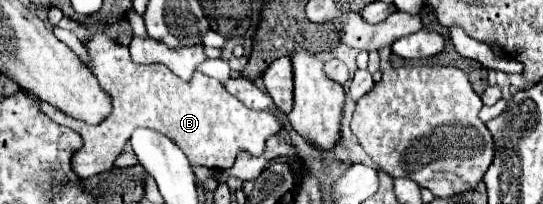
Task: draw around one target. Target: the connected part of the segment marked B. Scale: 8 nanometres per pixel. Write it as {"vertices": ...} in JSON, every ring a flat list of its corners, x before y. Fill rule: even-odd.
{"vertices":[[94,31,90,35,90,39,86,41,86,51,88,51,88,63,84,65,92,71,100,87,112,99,112,113,102,123,88,125,80,119,62,113,58,107,52,107,50,103,38,99,34,93,20,89,28,97,32,97,38,103,40,111,48,115,52,121,68,125,82,135,84,145,72,157,72,171,80,179,112,169,114,159,122,153,134,129,140,127,154,129,172,139,186,153,192,165,202,165,220,171,234,165,236,153,240,149,248,151,250,155,262,155,266,139,278,133,278,121,274,115,266,111,248,109,244,103,232,97,220,81,200,71,194,71,192,79,184,81,178,75,174,75,166,65,160,63,138,65,132,61,128,47,114,41,104,31,102,33]]}

